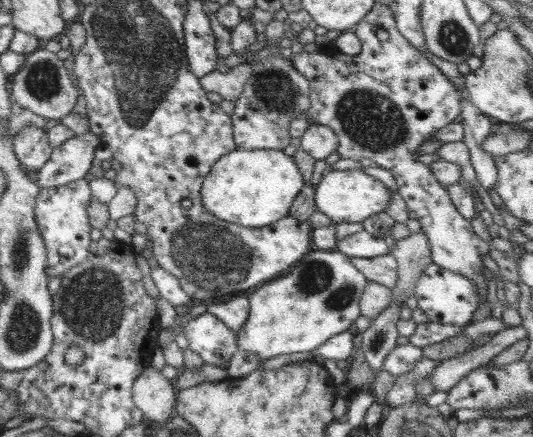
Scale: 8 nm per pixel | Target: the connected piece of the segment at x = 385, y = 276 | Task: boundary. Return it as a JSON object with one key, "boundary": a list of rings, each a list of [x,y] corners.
{"boundary":[[[391,253],[381,255],[378,258],[351,258],[351,263],[367,277],[368,281],[373,281],[393,289],[397,282],[397,259]]]}

